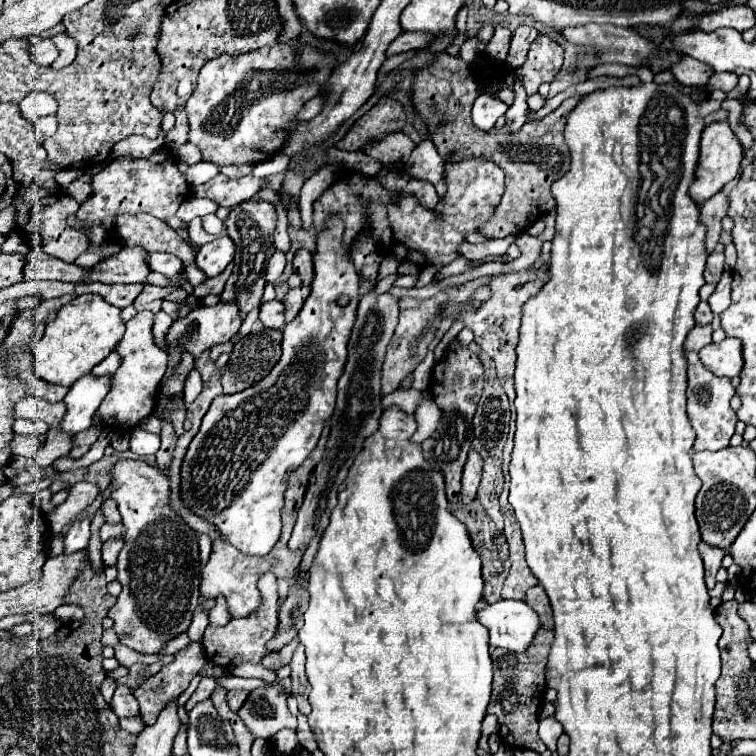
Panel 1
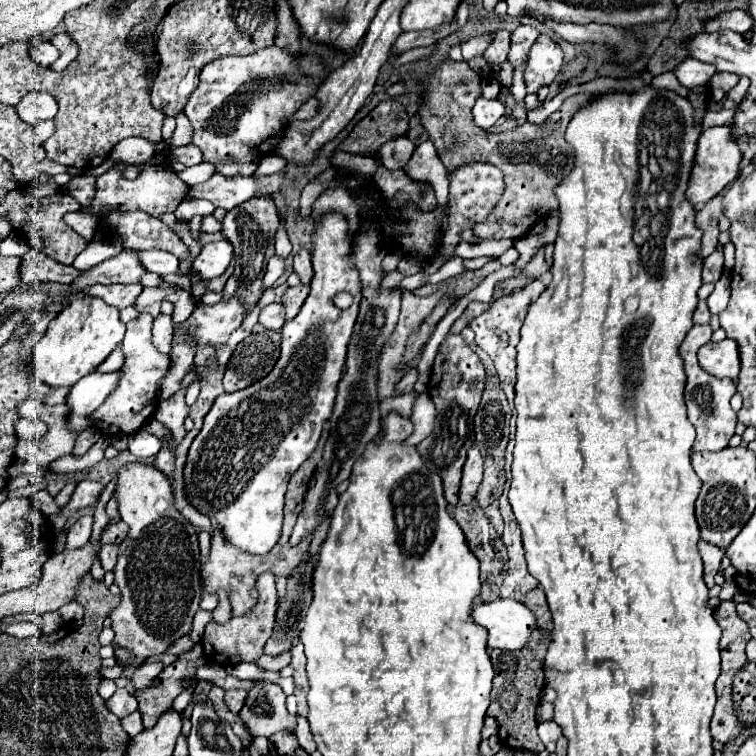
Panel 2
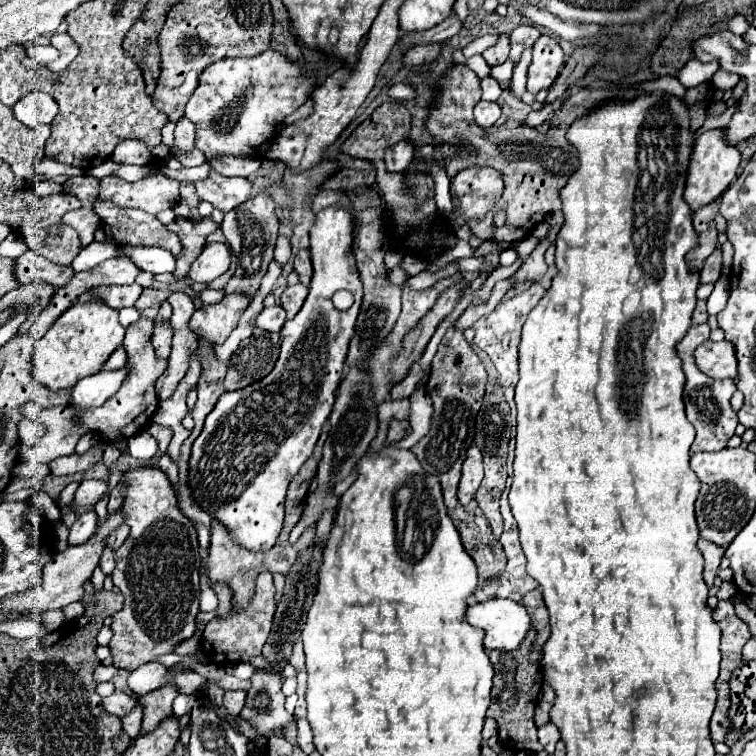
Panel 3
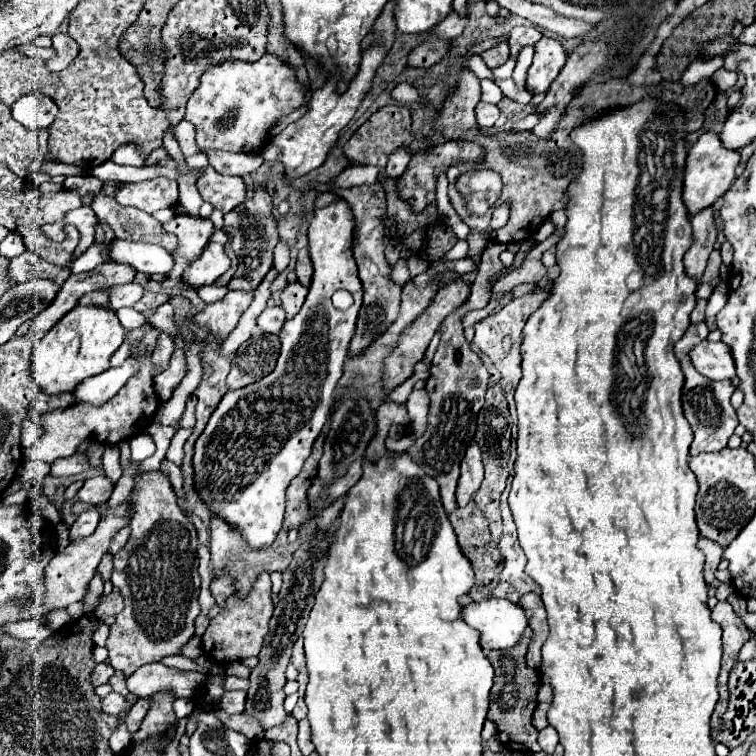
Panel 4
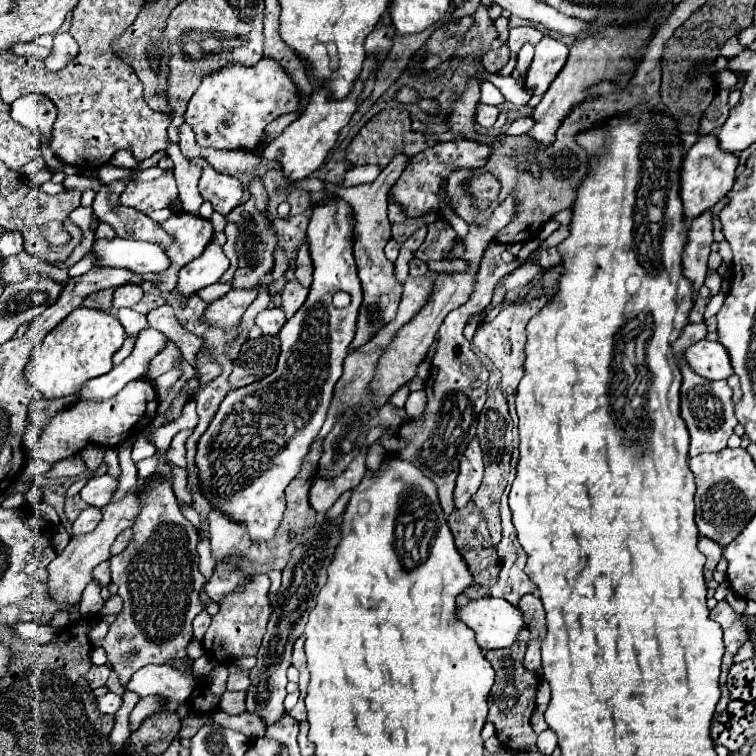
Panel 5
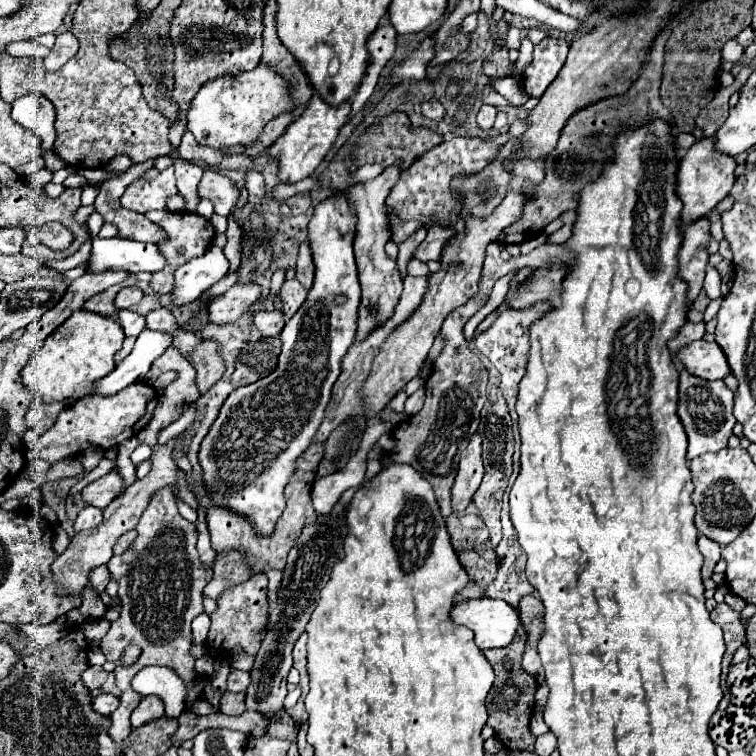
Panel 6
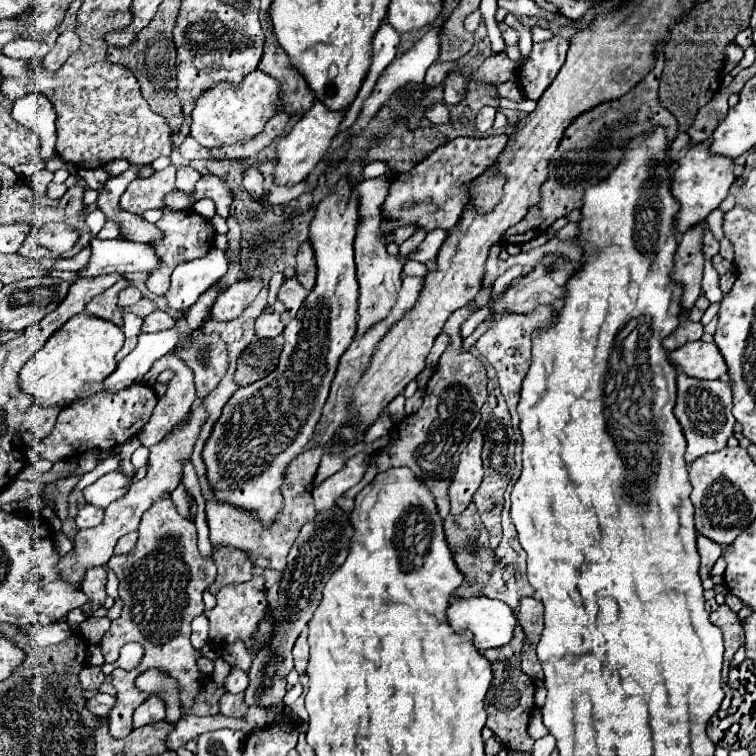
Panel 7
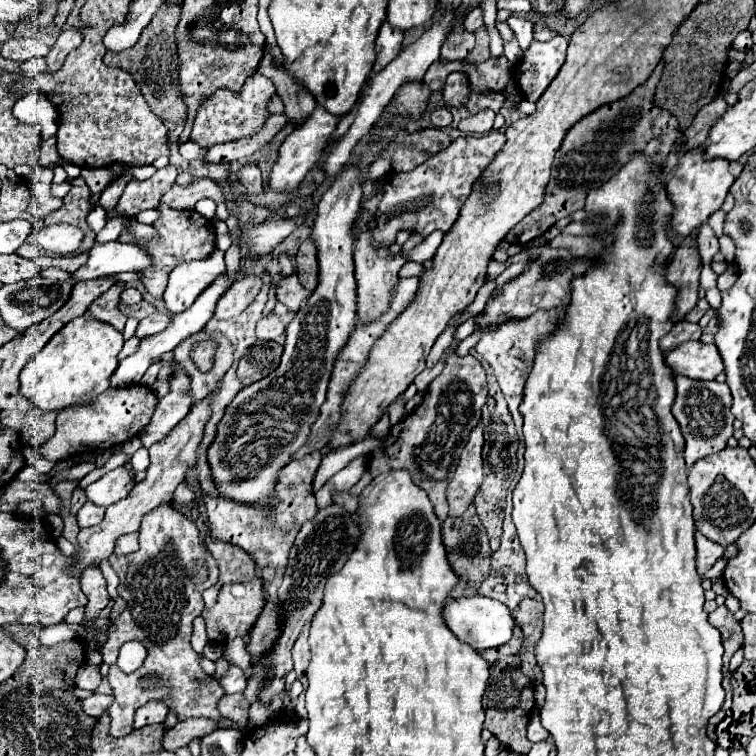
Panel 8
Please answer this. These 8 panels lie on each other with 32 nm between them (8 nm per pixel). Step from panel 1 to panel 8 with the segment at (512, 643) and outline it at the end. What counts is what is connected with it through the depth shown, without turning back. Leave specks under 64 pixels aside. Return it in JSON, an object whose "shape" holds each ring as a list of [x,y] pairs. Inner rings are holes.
{"shape":[[[484,596],[450,600],[444,606],[444,618],[446,618],[448,628],[458,638],[462,638],[462,642],[468,642],[478,652],[482,652],[486,648],[496,648],[496,646],[506,644],[512,638],[512,628],[516,626],[516,620],[512,618],[512,612],[506,604],[502,604],[498,600],[492,600],[492,598],[484,598]]]}

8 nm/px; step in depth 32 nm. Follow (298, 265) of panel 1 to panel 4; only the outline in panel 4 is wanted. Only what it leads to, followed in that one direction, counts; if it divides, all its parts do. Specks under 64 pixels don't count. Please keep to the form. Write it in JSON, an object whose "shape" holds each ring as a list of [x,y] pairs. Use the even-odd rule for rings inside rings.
{"shape":[[[300,250],[300,252],[298,252],[294,272],[296,272],[300,284],[310,286],[310,280],[312,280],[312,262],[310,262],[310,254],[308,254],[308,250]]]}

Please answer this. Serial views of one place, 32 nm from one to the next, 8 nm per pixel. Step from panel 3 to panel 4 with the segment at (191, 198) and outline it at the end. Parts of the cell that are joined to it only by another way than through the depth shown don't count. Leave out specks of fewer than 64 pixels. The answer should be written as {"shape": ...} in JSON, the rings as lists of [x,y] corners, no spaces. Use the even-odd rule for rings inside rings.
{"shape":[[[180,176],[178,178],[178,186],[180,186],[180,204],[188,210],[190,216],[198,216],[198,208],[202,206],[202,198],[196,190],[196,178],[192,176]]]}

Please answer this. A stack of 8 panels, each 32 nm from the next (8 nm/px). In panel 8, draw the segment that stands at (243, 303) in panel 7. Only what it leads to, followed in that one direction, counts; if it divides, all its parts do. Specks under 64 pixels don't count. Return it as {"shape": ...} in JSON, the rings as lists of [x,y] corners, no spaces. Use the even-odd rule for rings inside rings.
{"shape":[[[246,276],[244,280],[236,280],[226,294],[218,300],[218,306],[214,310],[214,318],[218,320],[230,320],[242,314],[250,302],[254,302],[256,294],[262,288],[262,280],[258,276]]]}

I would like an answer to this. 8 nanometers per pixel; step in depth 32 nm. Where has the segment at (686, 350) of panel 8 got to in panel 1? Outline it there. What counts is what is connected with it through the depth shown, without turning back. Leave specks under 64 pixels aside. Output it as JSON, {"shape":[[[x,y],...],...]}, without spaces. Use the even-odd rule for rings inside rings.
{"shape":[[[724,338],[720,344],[708,344],[700,350],[704,366],[716,374],[734,378],[742,372],[742,342],[738,338]]]}

